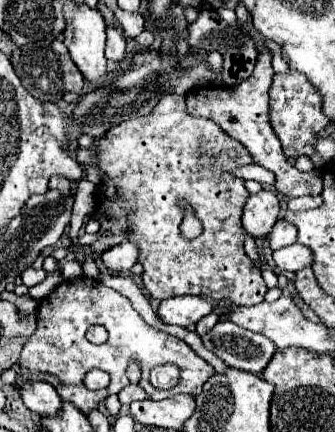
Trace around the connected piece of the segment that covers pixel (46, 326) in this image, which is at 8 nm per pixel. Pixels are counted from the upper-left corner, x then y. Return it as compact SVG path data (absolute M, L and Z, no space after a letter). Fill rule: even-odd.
M79 276L75 280L65 280L47 298L41 300L37 310L37 330L23 344L19 364L27 370L49 372L61 378L61 386L57 388L59 396L65 402L71 402L77 410L81 410L87 416L89 412L97 410L99 402L103 402L111 394L117 394L123 386L129 384L127 368L131 360L139 362L141 366L139 386L145 388L151 400L163 400L175 394L197 396L201 394L203 384L215 374L213 366L209 366L203 358L199 358L183 340L147 326L147 322L139 316L139 312L131 306L129 298L125 298L113 288L107 288L99 280ZM93 324L101 324L109 332L107 342L101 346L91 344L85 338L87 328ZM165 362L177 364L181 368L179 384L171 390L157 390L149 382L149 370ZM91 368L101 368L111 376L111 382L107 388L89 390L83 386L83 376Z

